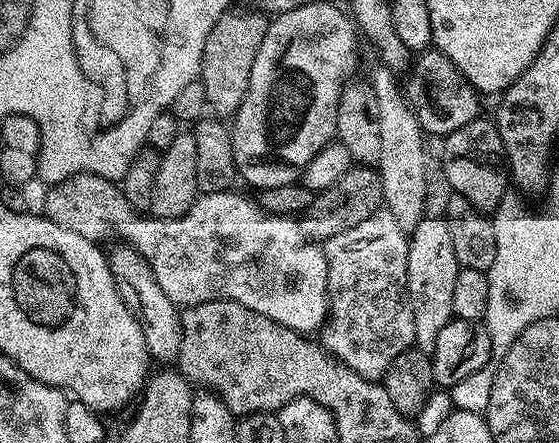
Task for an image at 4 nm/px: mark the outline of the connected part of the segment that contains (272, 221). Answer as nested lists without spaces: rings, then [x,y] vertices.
[[[75,174],[70,176],[64,182],[60,182],[57,186],[48,186],[44,194],[44,210],[43,217],[50,219],[54,224],[58,224],[62,228],[70,228],[70,232],[78,232],[78,236],[88,238],[94,243],[99,243],[100,238],[104,238],[108,234],[108,230],[114,230],[127,243],[136,247],[138,252],[142,252],[142,256],[146,256],[146,264],[150,264],[150,268],[154,268],[154,280],[158,280],[162,292],[166,292],[166,296],[170,296],[170,300],[178,308],[185,306],[193,306],[194,304],[202,304],[203,302],[213,302],[214,300],[231,300],[242,304],[246,308],[250,308],[254,312],[258,312],[262,316],[266,316],[270,320],[274,320],[278,324],[282,324],[291,330],[297,330],[299,334],[305,336],[311,335],[311,330],[319,331],[321,327],[328,322],[330,318],[330,301],[328,299],[328,265],[326,264],[326,256],[323,249],[315,241],[306,239],[305,231],[302,229],[295,217],[285,216],[282,214],[269,213],[259,201],[256,202],[252,198],[247,198],[244,194],[236,194],[235,189],[223,190],[222,192],[214,192],[213,194],[200,194],[196,199],[196,203],[189,208],[182,216],[177,218],[153,218],[151,216],[138,216],[137,211],[126,200],[123,189],[117,183],[106,180],[97,174]]]

